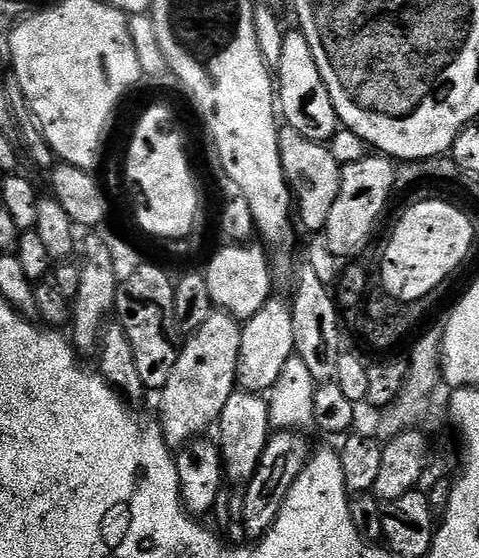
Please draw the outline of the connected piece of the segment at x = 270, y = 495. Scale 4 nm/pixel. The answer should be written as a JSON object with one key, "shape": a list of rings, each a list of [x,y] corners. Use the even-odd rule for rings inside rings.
{"shape":[[[279,430],[272,433],[254,476],[246,483],[243,492],[245,507],[241,530],[244,530],[250,541],[256,542],[269,532],[286,494],[290,492],[291,486],[308,464],[311,447],[309,448],[308,442],[302,436],[302,433],[295,430]]]}

